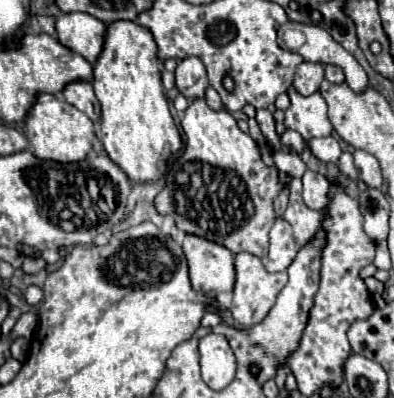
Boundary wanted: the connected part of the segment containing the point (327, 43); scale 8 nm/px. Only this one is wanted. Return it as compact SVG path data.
M287 22L279 28L279 44L287 50L293 50L293 52L299 52L307 62L319 62L323 66L327 64L333 64L333 66L339 66L345 74L345 80L347 80L347 86L355 92L355 94L363 94L369 86L369 80L367 80L367 74L365 70L361 68L361 64L341 46L337 44L327 30L319 28L319 26L313 26L313 24L299 24L299 22Z

